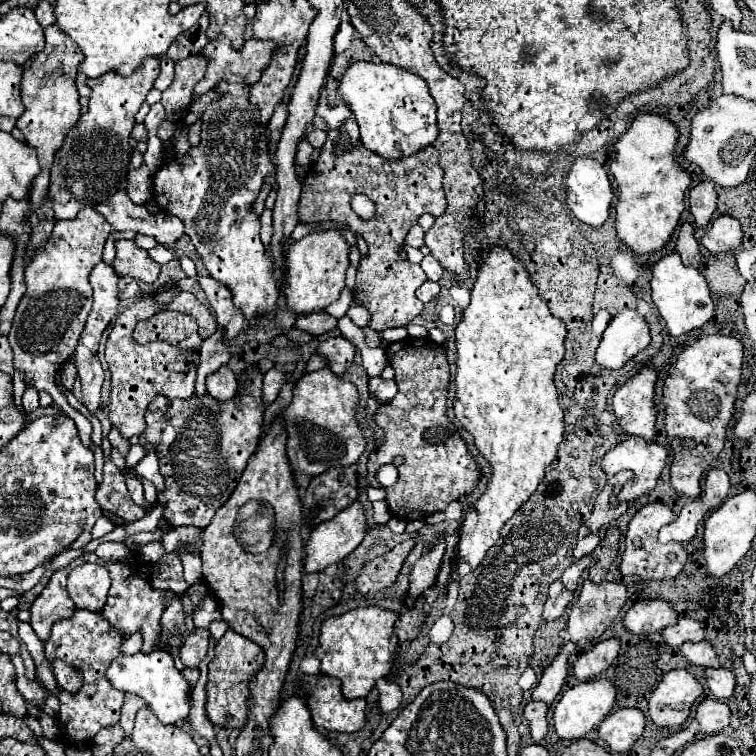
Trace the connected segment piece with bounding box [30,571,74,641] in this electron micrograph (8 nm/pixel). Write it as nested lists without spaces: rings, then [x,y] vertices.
[[[56,571],[50,577],[48,585],[44,587],[44,591],[36,597],[36,601],[30,607],[30,613],[32,613],[30,625],[32,625],[32,629],[34,629],[34,633],[38,635],[40,641],[46,641],[50,637],[50,629],[52,629],[52,625],[56,621],[68,619],[74,613],[74,607],[72,607],[72,601],[68,597],[68,591],[64,587],[60,587],[60,583],[64,585],[64,581],[68,577],[66,571],[62,571],[62,573]]]

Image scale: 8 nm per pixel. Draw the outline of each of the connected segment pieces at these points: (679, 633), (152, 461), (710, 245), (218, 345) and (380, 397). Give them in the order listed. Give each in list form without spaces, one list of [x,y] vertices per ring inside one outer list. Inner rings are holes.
[[[678,617],[678,623],[664,629],[664,641],[670,647],[680,647],[686,641],[702,641],[704,639],[704,627],[690,619],[690,617]]]
[[[150,451],[134,469],[136,469],[138,475],[150,479],[154,483],[156,491],[162,491],[164,489],[164,477],[158,471],[158,455],[154,451]]]
[[[720,215],[710,225],[710,229],[704,233],[702,245],[710,253],[724,253],[724,251],[740,247],[742,237],[744,237],[744,233],[742,233],[740,223],[734,217],[730,217],[730,215]]]
[[[218,329],[212,337],[208,337],[200,347],[200,367],[196,379],[196,395],[206,395],[204,379],[206,375],[218,371],[218,367],[226,365],[230,359],[230,349],[224,345],[224,329]]]
[[[372,377],[370,379],[370,393],[376,397],[376,401],[386,403],[398,393],[398,387],[396,387],[396,381],[386,381],[382,377]]]

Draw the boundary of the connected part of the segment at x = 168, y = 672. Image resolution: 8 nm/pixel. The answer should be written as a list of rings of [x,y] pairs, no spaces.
[[[156,649],[154,653],[136,653],[136,655],[120,655],[116,657],[108,671],[106,677],[110,679],[110,683],[124,691],[124,693],[136,693],[140,695],[146,705],[152,707],[152,711],[156,713],[156,717],[160,719],[160,723],[164,725],[178,725],[184,723],[188,713],[190,713],[190,695],[192,695],[192,687],[190,683],[184,679],[184,675],[176,669],[174,659],[170,657],[170,653]]]

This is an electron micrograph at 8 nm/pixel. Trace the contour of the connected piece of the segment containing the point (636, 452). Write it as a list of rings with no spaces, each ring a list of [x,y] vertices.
[[[628,437],[626,441],[612,447],[602,461],[602,469],[610,475],[632,469],[634,477],[624,485],[618,501],[634,501],[640,495],[654,489],[664,465],[666,465],[666,449],[658,443],[646,443],[640,437]]]

